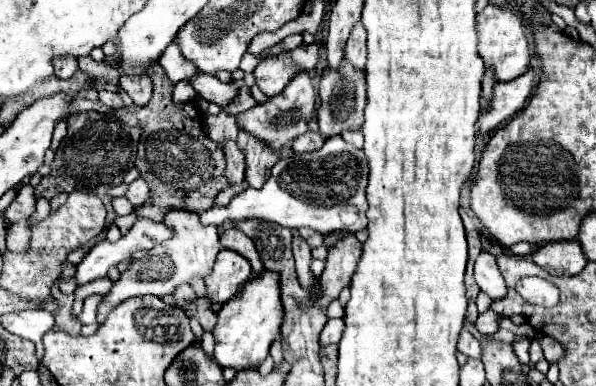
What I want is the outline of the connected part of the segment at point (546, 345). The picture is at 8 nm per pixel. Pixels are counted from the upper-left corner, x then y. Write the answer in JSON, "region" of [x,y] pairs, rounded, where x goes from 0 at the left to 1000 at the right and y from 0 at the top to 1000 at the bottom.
{"region":[[[904,870],[904,891],[911,902],[911,917],[914,917],[918,938],[935,938],[941,927],[945,907],[941,907],[941,891],[935,881],[928,881],[921,870]]]}

